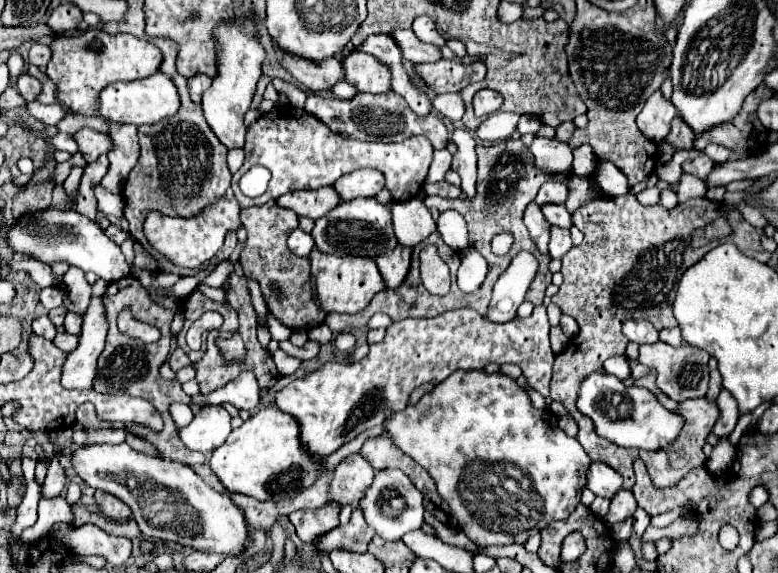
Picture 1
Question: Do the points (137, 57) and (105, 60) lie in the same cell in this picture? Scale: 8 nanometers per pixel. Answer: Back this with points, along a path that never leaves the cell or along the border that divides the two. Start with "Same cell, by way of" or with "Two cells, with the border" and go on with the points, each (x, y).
Same cell, by way of (121, 64)

